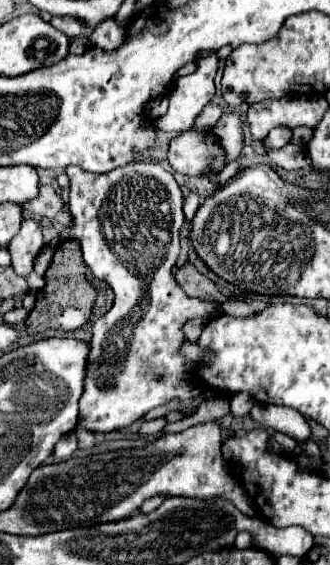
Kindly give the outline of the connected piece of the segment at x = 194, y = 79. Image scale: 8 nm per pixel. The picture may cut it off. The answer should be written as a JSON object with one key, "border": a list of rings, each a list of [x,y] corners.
{"border":[[[214,52],[202,54],[198,70],[194,74],[178,78],[168,94],[168,112],[154,124],[156,130],[164,132],[186,132],[192,128],[196,116],[214,96],[214,76],[218,70],[218,58]]]}

